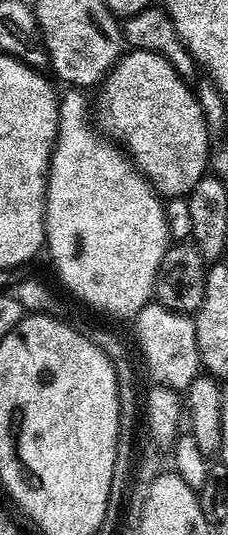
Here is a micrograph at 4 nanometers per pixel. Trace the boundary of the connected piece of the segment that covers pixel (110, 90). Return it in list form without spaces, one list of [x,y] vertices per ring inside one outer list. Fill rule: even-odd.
[[[130,50],[119,56],[117,64],[106,73],[97,92],[97,127],[113,143],[124,149],[159,196],[189,196],[192,186],[196,186],[196,182],[207,175],[212,151],[212,133],[206,128],[205,116],[195,96],[195,89],[178,77],[176,70],[172,70],[172,66],[159,52]]]

